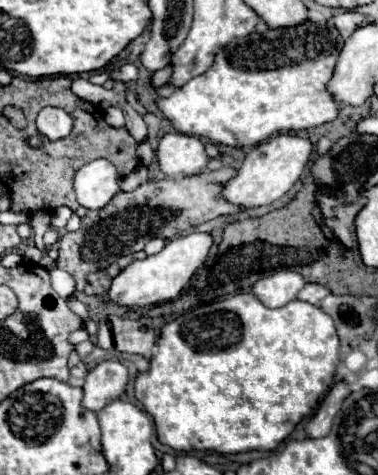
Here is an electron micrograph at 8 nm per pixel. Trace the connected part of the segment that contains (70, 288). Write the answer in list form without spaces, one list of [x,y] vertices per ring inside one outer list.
[[[58,268],[52,270],[52,286],[58,292],[58,296],[64,300],[76,294],[76,280],[68,272],[62,272]]]

